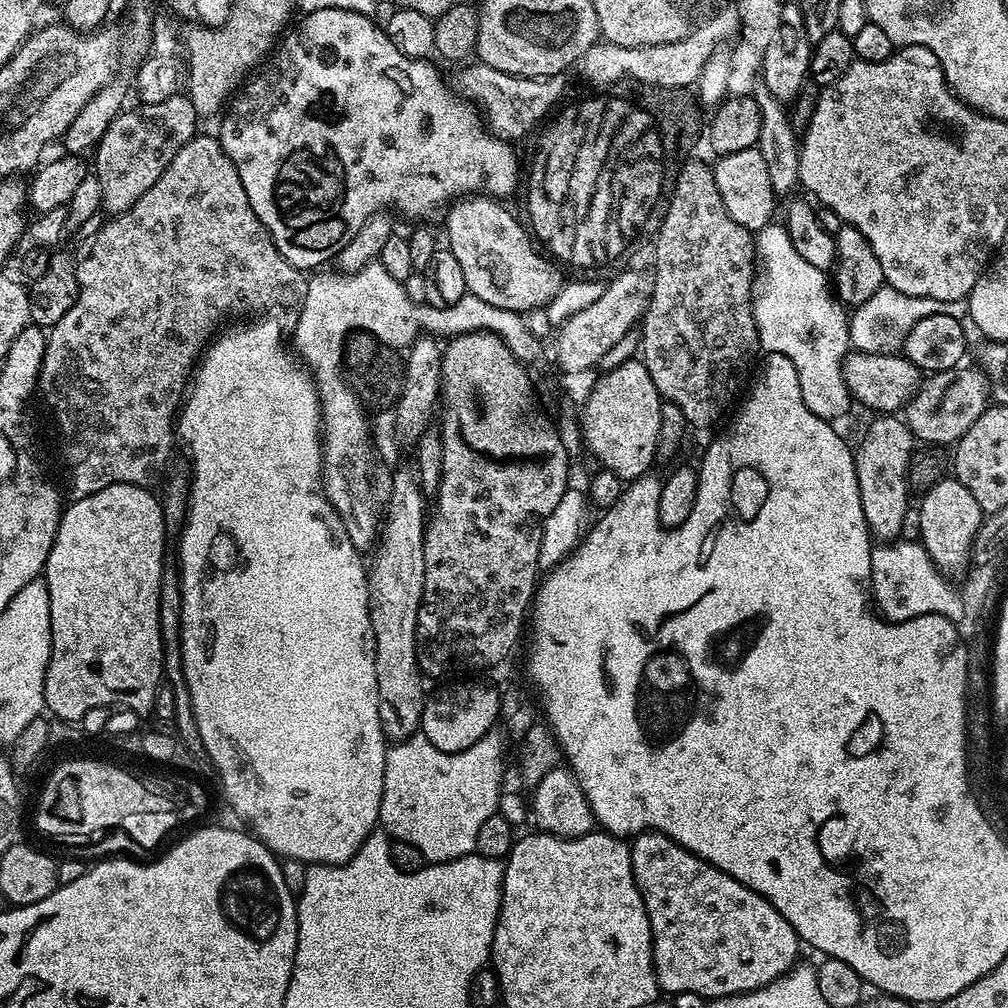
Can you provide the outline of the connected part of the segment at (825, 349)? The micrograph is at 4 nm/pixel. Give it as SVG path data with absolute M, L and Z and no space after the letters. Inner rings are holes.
M781 223L768 224L754 239L759 270L753 289L753 312L760 332L760 348L786 354L794 362L794 370L798 370L804 405L818 418L836 422L839 416L847 414L852 400L854 404L846 379L849 313L837 301L827 273L802 258Z

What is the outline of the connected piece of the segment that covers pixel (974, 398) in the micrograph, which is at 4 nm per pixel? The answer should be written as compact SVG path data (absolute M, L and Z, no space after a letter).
M957 366L945 372L933 372L921 383L902 416L917 441L955 445L990 407L988 377L979 367Z

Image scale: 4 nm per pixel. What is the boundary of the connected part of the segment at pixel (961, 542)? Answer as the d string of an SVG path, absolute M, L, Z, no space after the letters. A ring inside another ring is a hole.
M941 478L923 496L924 501L920 504L919 543L924 545L929 554L936 556L938 562L955 567L962 562L963 556L967 556L968 543L974 541L979 532L982 513L978 502L974 502L974 494L970 494L970 490L966 490L966 486L962 486L962 482L955 478Z

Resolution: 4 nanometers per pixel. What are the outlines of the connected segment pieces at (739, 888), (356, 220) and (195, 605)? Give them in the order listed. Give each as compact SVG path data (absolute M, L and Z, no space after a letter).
M641 832L631 841L630 847L632 849L632 873L636 879L642 902L646 906L646 914L650 918L652 965L656 971L656 983L663 991L665 988L668 994L693 992L694 994L702 994L706 998L733 996L739 992L753 992L766 986L771 980L785 976L797 963L798 957L796 955L799 954L800 948L802 949L802 941L796 935L794 926L790 926L790 922L786 922L786 918L782 918L782 914L778 914L778 910L774 910L774 906L770 906L770 902L766 902L766 898L762 898L754 890L742 886L742 882L730 878L730 874L718 870L714 865L695 856L690 850L678 846L678 842L674 842L669 836L663 836L661 832Z
M327 8L307 13L303 19L304 21L296 29L293 27L275 45L274 51L267 57L263 67L235 93L234 99L223 113L224 121L220 124L220 132L218 131L222 150L228 155L230 162L234 162L238 178L242 178L242 186L246 186L246 198L250 198L254 214L258 214L262 226L266 226L278 250L295 268L316 270L327 265L324 264L327 260L335 261L344 247L354 238L354 234L362 230L365 222L377 212L391 209L391 204L402 215L416 220L412 222L432 222L428 220L434 219L439 214L440 204L447 205L465 194L487 194L493 198L505 198L504 196L510 195L515 190L516 152L512 149L515 147L509 141L502 140L489 131L481 113L479 111L476 113L471 108L473 105L457 95L450 87L449 81L447 84L440 77L440 72L431 64L433 62L431 59L411 60L408 56L404 56L402 50L398 50L398 46L390 42L388 33L383 27L378 28L371 17L357 12Z
M256 318L256 319L253 319L253 320L256 320L256 321L254 321L254 322L253 322L253 324L244 324L244 325L242 325L242 326L241 326L241 328L228 328L228 327L225 327L225 328L224 328L224 329L223 329L223 331L221 331L221 332L220 332L220 333L219 333L219 335L217 335L217 336L216 336L216 337L215 337L215 339L213 339L213 340L212 340L212 341L211 341L211 343L209 343L209 345L208 345L208 347L207 347L207 348L205 348L205 349L204 349L204 355L203 355L203 356L201 356L201 357L200 357L200 359L199 359L199 361L198 361L198 363L197 363L197 365L196 365L196 367L195 367L195 369L194 369L194 371L193 371L193 373L192 373L192 375L191 375L191 377L190 377L190 383L189 383L189 385L188 385L188 390L187 390L187 393L186 393L186 395L185 395L185 397L184 397L184 399L183 399L183 401L182 401L182 403L181 403L181 405L180 405L180 411L179 411L179 413L178 413L178 415L177 415L177 417L176 417L176 423L175 423L175 425L174 425L174 432L175 432L175 435L176 435L176 436L177 436L177 437L178 437L178 440L179 440L179 443L180 443L180 440L181 440L181 442L182 442L182 443L184 443L184 452L185 452L185 454L186 454L186 455L188 455L188 460L189 460L189 462L190 462L190 463L192 463L192 478L191 478L191 477L190 477L190 491L189 491L189 492L188 492L188 493L187 493L187 519L186 519L186 523L185 523L185 524L184 524L184 526L183 526L183 529L182 529L182 531L181 531L181 532L180 532L180 533L179 533L179 536L178 536L178 540L180 540L180 562L179 562L179 561L178 561L178 568L179 568L179 575L180 575L180 588L181 588L181 596L182 596L182 608L181 608L181 654L182 654L182 670L183 670L183 671L184 671L184 672L185 672L185 680L186 680L186 686L190 686L190 702L191 702L191 703L192 703L192 709L193 709L193 710L194 710L194 722L195 722L195 723L196 723L196 725L197 725L197 726L198 726L198 734L199 734L199 735L200 735L200 737L201 737L201 738L202 738L202 746L203 746L203 747L204 747L204 756L205 756L205 757L207 757L207 759L209 759L209 758L210 758L210 759L212 759L212 764L213 764L213 766L214 766L214 767L216 767L216 772L217 772L217 774L218 774L218 775L220 775L220 784L221 784L221 786L222 786L222 787L224 787L224 796L225 796L225 798L226 798L226 799L228 799L228 804L229 804L229 806L230 806L230 807L232 807L232 808L233 808L233 810L234 810L234 811L236 811L236 812L237 812L237 814L238 814L238 815L240 815L240 816L241 816L241 818L242 818L242 819L244 819L244 820L245 820L245 822L246 822L246 823L248 823L248 824L249 824L249 826L248 826L248 825L247 825L247 827L248 827L248 828L249 828L249 829L250 829L250 832L251 832L251 835L253 835L253 836L255 836L255 837L256 837L256 839L258 839L258 840L260 840L260 841L262 841L262 842L263 842L263 843L264 843L264 845L265 845L265 846L266 846L266 847L267 847L267 848L268 848L268 849L269 849L269 850L271 850L271 851L272 851L272 852L275 852L275 853L276 853L276 855L277 855L277 857L280 857L280 858L283 858L283 859L286 859L286 860L301 860L301 861L302 861L302 862L303 862L303 863L304 863L304 864L307 864L307 865L309 865L309 866L311 866L311 865L314 865L314 864L344 864L344 863L346 863L346 862L347 862L347 861L348 861L348 860L349 860L349 859L350 859L350 858L354 858L354 854L355 854L355 853L356 853L356 852L357 852L357 850L358 850L358 849L359 849L359 848L360 848L360 847L361 847L361 846L362 846L362 842L366 842L366 838L367 838L367 837L368 837L368 835L369 835L369 834L371 834L371 833L372 833L372 832L375 832L375 831L377 831L377 828L378 828L378 821L379 821L379 818L380 818L380 803L381 803L381 802L382 802L382 782L383 782L383 781L384 781L384 767L385 767L385 766L386 766L386 737L385 737L385 734L384 734L384 731L383 731L383 730L382 730L382 722L381 722L381 721L380 721L380 715L379 715L379 714L378 714L378 678L377 678L377 677L376 677L376 643L375 643L375 642L374 642L374 630L373 630L373 629L372 629L372 623L371 623L371 622L370 622L370 614L369 614L369 613L368 613L368 601L367 601L367 599L366 599L366 560L363 560L363 558L362 558L362 557L360 557L360 556L363 556L363 555L362 555L362 552L361 552L361 549L359 549L359 548L356 548L356 547L355 547L355 546L354 546L354 542L350 542L350 534L346 534L346 526L345 526L345 525L344 525L344 523L343 523L343 522L342 522L342 518L341 518L341 517L340 517L340 515L339 515L339 514L337 514L337 512L336 512L336 511L335 511L335 510L334 510L334 506L333 506L333 505L332 505L332 504L331 504L331 503L330 503L330 502L329 502L329 501L328 501L328 497L327 497L327 496L325 496L325 495L324 495L324 493L323 493L323 491L321 491L321 488L322 488L322 481L323 481L323 479L324 479L324 446L323 446L323 443L322 443L322 421L321 421L321 419L320 419L320 396L319 396L319 395L318 395L318 394L317 394L317 393L316 393L316 383L315 383L315 382L313 382L313 380L312 380L312 374L311 374L311 372L309 372L309 371L308 371L308 369L307 369L307 367L305 367L305 365L304 365L304 364L303 364L303 363L301 363L301 361L300 361L300 360L299 360L299 359L297 359L297 357L296 357L296 356L295 356L295 355L293 355L293 353L292 353L292 352L291 352L291 351L290 351L290 348L289 348L289 352L290 352L290 353L288 353L288 348L287 348L287 346L286 346L286 345L284 345L284 340L283 340L283 338L282 338L282 337L280 337L280 328L279 328L279 326L278 326L278 325L276 325L276 324L275 324L275 322L274 322L274 321L272 321L272 320L260 320L260 319L264 319L264 318Z

